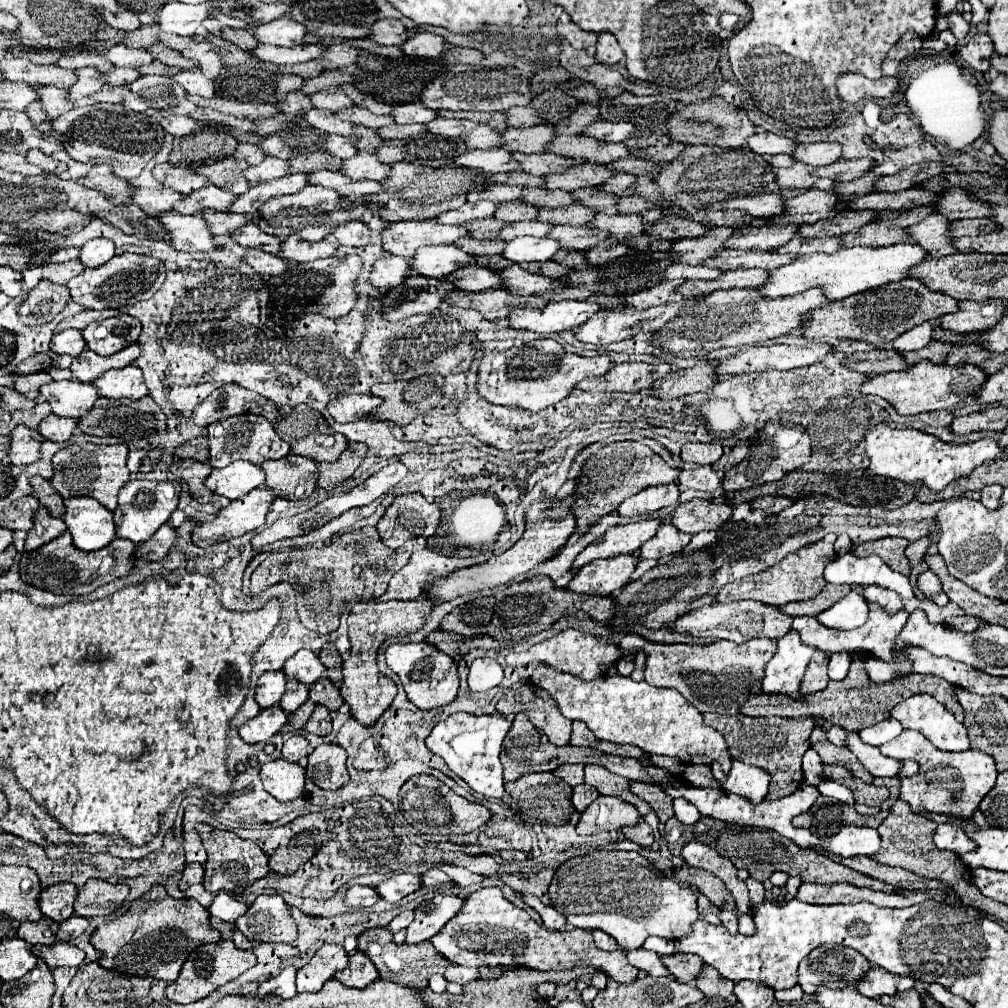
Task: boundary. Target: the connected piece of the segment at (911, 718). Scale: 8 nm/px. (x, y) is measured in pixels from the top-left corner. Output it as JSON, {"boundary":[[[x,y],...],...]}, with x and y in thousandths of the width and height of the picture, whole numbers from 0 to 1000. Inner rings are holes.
{"boundary":[[[907,689],[891,697],[885,707],[887,713],[895,717],[897,723],[909,723],[917,727],[927,741],[937,745],[958,745],[962,733],[954,717],[946,713],[937,699],[933,699],[925,689]]]}

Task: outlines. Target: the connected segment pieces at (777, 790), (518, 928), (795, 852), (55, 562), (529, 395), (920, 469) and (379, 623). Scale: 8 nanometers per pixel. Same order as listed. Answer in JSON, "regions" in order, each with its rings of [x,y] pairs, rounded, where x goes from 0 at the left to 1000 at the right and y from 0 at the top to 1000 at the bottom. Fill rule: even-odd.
{"regions":[[[[698,707],[698,717],[706,723],[714,725],[716,731],[722,737],[722,745],[726,751],[738,757],[752,759],[760,763],[766,771],[762,793],[774,793],[784,787],[788,787],[796,779],[796,749],[800,743],[804,743],[804,727],[810,717],[817,719],[817,713],[813,711],[796,711],[796,713],[776,713],[776,711],[742,711],[742,709],[710,709],[710,707]],[[786,719],[786,721],[784,721]]],[[[480,880],[468,886],[456,906],[440,918],[440,922],[427,932],[435,945],[444,953],[462,959],[506,959],[516,957],[534,963],[567,961],[567,959],[589,959],[601,963],[609,973],[623,977],[631,973],[633,961],[623,957],[621,945],[611,941],[607,945],[597,943],[589,938],[587,926],[579,922],[565,924],[544,924],[536,920],[520,902],[508,898],[496,880]]],[[[665,811],[665,814],[661,816],[661,834],[667,848],[675,848],[677,840],[683,834],[700,836],[706,842],[712,842],[716,850],[722,850],[732,862],[740,862],[744,870],[750,874],[760,874],[768,864],[780,864],[782,868],[794,868],[796,874],[804,874],[804,876],[843,876],[851,880],[863,880],[863,882],[887,886],[885,878],[855,868],[847,862],[841,862],[817,848],[812,848],[806,842],[794,842],[786,834],[762,822],[734,822],[734,818],[718,818],[718,814],[706,814],[706,811],[694,811],[692,818],[679,818],[671,811]]],[[[65,527],[54,537],[42,541],[40,545],[26,549],[20,557],[20,564],[22,564],[22,574],[34,582],[40,582],[52,588],[62,588],[62,590],[85,590],[129,568],[135,557],[133,549],[135,549],[135,541],[123,535],[115,535],[99,547],[81,547],[71,541],[71,533]]],[[[540,334],[498,350],[482,350],[474,368],[474,390],[490,402],[538,408],[562,396],[577,376],[599,372],[607,362],[609,360],[603,352],[577,354],[571,350],[562,350],[552,336]]],[[[875,418],[859,432],[859,451],[863,453],[863,467],[873,473],[885,473],[895,479],[915,479],[925,487],[935,487],[940,479],[964,471],[964,467],[976,457],[992,455],[996,451],[996,443],[992,443],[984,434],[964,439],[938,439],[929,432],[921,432],[905,424],[885,426],[879,418]]],[[[419,590],[415,594],[407,594],[407,596],[383,596],[383,598],[353,598],[347,606],[345,612],[345,630],[347,630],[347,652],[341,656],[339,662],[339,682],[337,688],[341,691],[341,695],[347,699],[349,709],[359,717],[359,719],[369,719],[381,705],[383,701],[387,701],[387,697],[391,695],[395,682],[389,678],[387,672],[383,672],[381,668],[377,668],[375,660],[373,660],[373,650],[377,640],[385,634],[385,632],[404,631],[408,628],[419,624],[419,620],[423,618],[423,612],[427,610],[427,606],[431,604],[431,596],[425,590]]]]}

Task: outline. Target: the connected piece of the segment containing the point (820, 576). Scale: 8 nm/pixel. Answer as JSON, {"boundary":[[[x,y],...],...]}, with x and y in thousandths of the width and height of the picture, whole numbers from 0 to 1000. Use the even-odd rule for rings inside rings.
{"boundary":[[[821,529],[817,535],[800,541],[796,545],[792,545],[790,549],[780,551],[774,559],[762,563],[756,568],[750,570],[742,570],[734,576],[728,576],[720,582],[716,582],[712,586],[712,596],[714,598],[722,598],[722,596],[736,596],[736,594],[746,594],[746,596],[754,596],[754,598],[762,598],[762,600],[778,600],[784,596],[802,596],[806,592],[810,592],[817,582],[817,564],[819,561],[823,561],[829,555],[829,547],[827,547],[827,537],[829,531]]]}

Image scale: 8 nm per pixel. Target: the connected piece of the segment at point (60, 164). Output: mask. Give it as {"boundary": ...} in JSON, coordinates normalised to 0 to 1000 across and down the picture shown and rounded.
{"boundary":[[[40,148],[30,150],[30,152],[28,152],[28,160],[30,160],[30,162],[34,162],[34,164],[38,164],[38,166],[42,166],[42,168],[44,168],[44,170],[48,170],[48,172],[54,172],[54,174],[60,174],[60,172],[63,172],[63,170],[67,168],[67,164],[65,164],[63,160],[52,158],[50,154],[42,152]]]}

